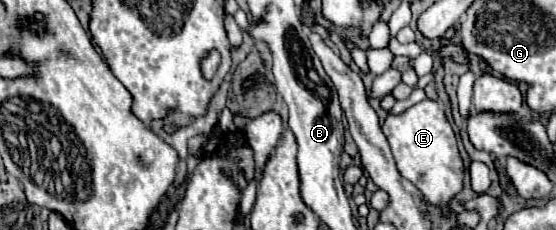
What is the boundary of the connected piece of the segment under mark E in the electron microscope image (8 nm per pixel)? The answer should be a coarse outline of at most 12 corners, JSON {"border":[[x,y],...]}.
{"border":[[438,101],[388,113],[398,171],[432,205],[460,193],[454,131]]}

